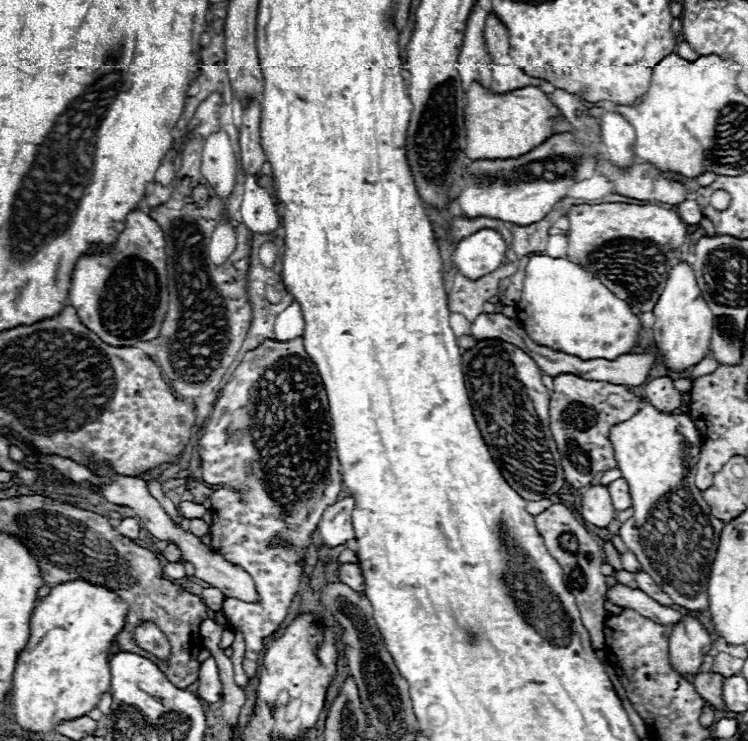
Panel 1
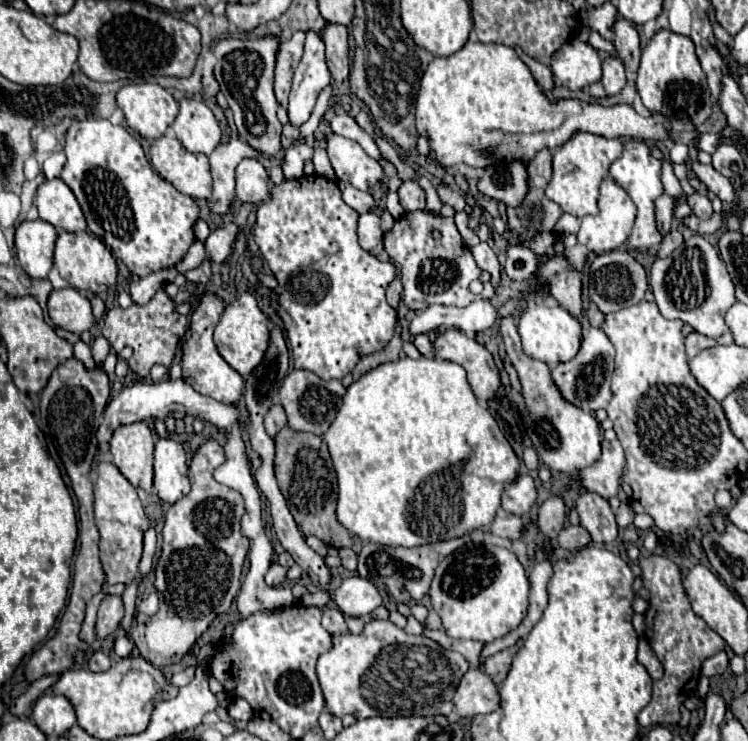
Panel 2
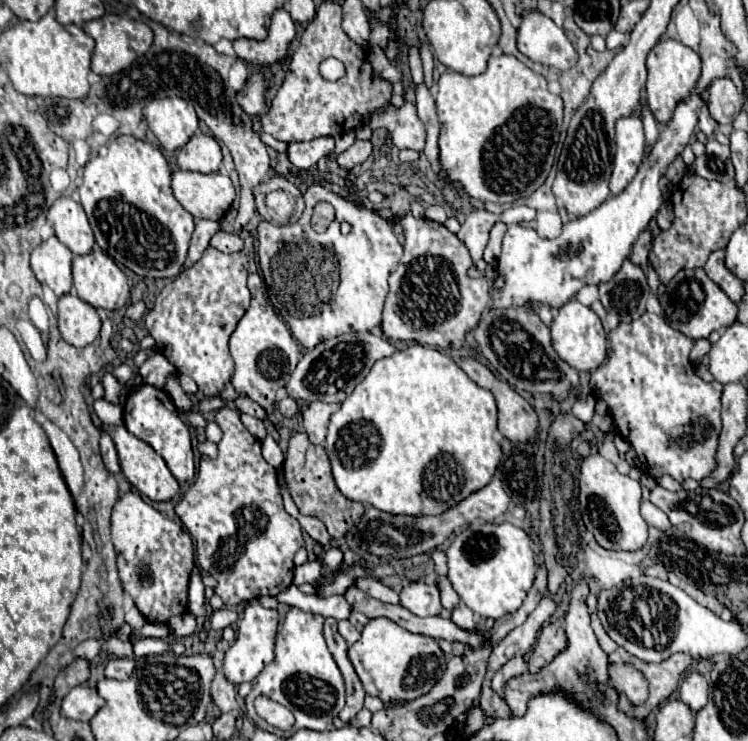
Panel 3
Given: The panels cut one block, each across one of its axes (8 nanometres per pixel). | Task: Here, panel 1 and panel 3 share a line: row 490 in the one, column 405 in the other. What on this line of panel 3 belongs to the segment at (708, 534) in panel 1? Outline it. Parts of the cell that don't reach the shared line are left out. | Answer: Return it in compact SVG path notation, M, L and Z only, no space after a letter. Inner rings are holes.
M376 618L368 622L360 640L350 644L348 660L352 662L366 694L378 696L382 702L408 702L420 698L432 690L446 670L446 656L434 638L412 634L402 626L398 628L398 624L388 618ZM400 656L414 660L414 666L400 666ZM410 674L414 678L408 678Z

